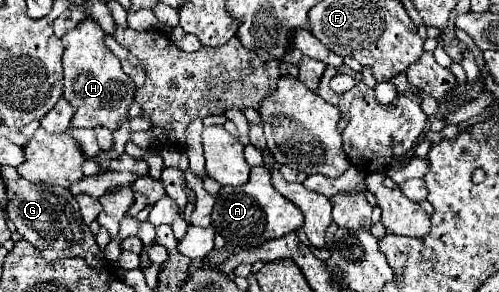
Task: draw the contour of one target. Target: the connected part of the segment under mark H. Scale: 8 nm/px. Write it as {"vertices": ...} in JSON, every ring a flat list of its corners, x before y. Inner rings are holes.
{"vertices":[[87,18,81,26,69,30,61,40,65,44,63,52,63,70,65,70,65,86,63,98,75,106,75,114,71,118,71,128,97,128,105,126,109,130,117,130,129,116,127,110,135,96,135,84,131,76,121,70,117,56,105,46,103,30,93,20]]}

